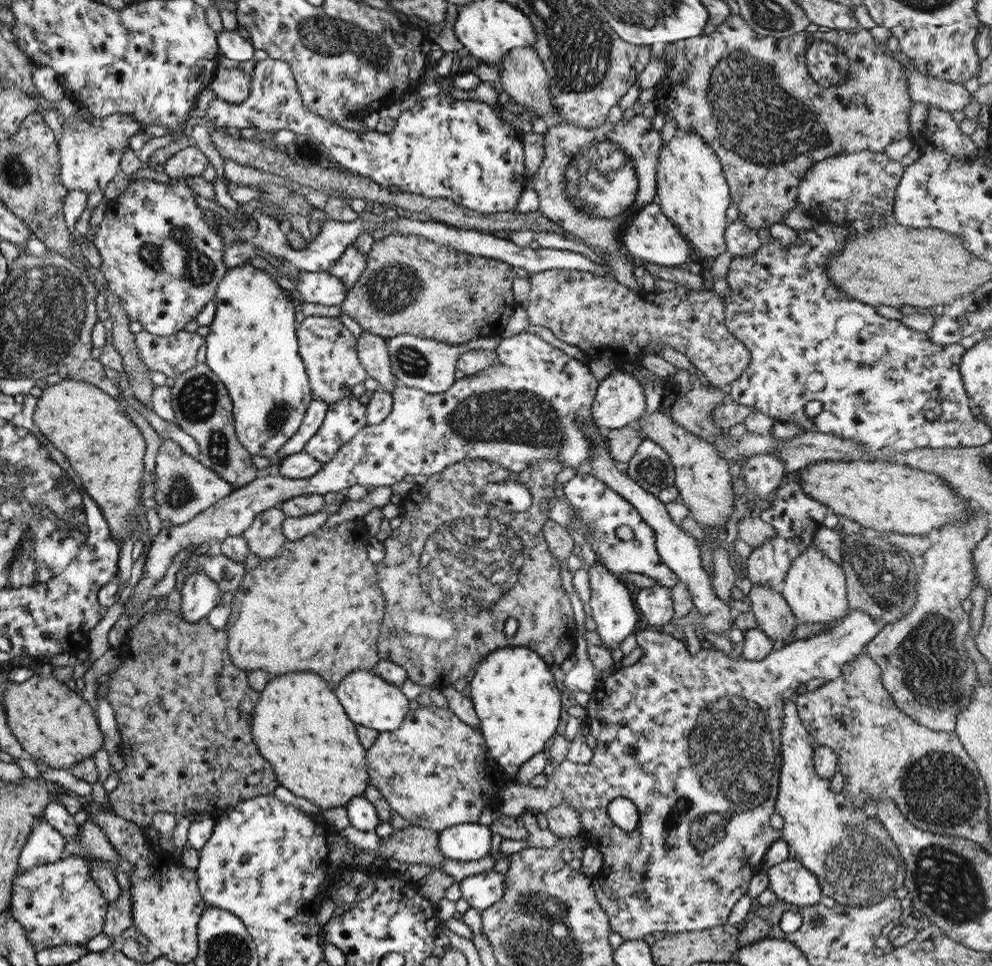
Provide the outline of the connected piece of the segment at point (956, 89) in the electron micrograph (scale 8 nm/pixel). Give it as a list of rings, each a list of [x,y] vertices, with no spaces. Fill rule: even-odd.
[[[909,60],[906,76],[911,104],[922,102],[929,107],[952,113],[963,110],[971,102],[971,93],[962,84],[923,76],[913,66],[913,60]]]

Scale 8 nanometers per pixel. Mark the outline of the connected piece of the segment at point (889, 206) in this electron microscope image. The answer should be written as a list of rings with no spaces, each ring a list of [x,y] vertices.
[[[859,151],[841,153],[821,162],[815,162],[797,184],[798,206],[812,221],[831,225],[849,224],[853,221],[865,221],[872,217],[890,219],[893,213],[895,188],[901,178],[903,168],[898,161],[891,160],[885,153]]]

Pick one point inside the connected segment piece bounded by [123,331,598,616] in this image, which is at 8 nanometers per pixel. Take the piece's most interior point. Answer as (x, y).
(527, 406)

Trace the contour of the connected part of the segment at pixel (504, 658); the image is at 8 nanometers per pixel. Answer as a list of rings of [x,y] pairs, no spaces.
[[[511,646],[511,647],[503,647],[492,650],[488,652],[474,667],[474,675],[471,678],[471,682],[469,682],[469,699],[473,704],[473,710],[475,711],[475,715],[477,715],[477,720],[479,721],[480,733],[482,734],[483,741],[488,751],[488,757],[491,759],[491,762],[495,766],[495,768],[499,769],[503,772],[503,774],[508,777],[512,777],[515,775],[519,767],[527,762],[533,755],[539,753],[541,750],[546,749],[548,745],[549,739],[553,734],[556,733],[557,725],[560,722],[559,711],[561,710],[561,703],[564,699],[564,694],[557,691],[555,688],[554,679],[551,675],[551,668],[543,662],[543,659],[535,654],[531,649],[527,647],[519,647],[519,646]]]

